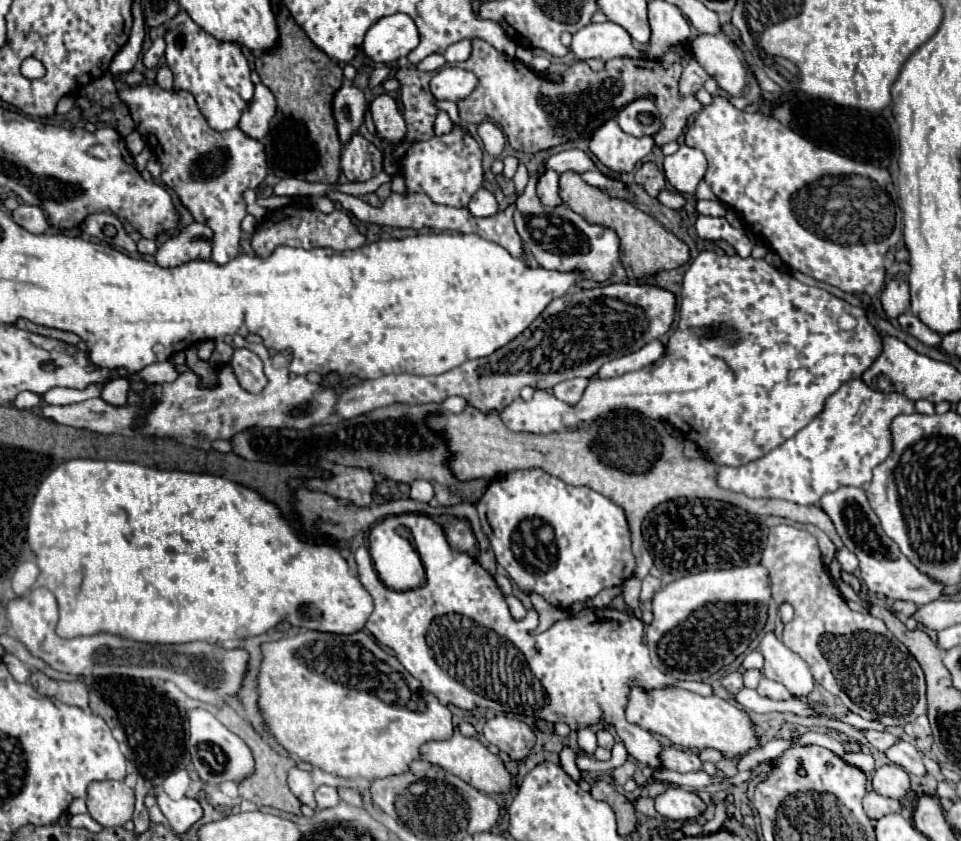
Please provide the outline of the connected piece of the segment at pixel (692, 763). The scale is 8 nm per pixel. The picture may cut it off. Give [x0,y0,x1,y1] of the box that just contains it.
[661,746,703,774]

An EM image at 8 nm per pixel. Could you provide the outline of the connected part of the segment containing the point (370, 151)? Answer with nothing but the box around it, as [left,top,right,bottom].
[341,132,383,182]

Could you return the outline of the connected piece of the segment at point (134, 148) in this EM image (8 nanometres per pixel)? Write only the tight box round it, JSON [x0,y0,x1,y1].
[125,132,145,156]

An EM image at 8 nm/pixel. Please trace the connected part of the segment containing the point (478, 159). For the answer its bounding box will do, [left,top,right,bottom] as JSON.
[399,124,483,208]

